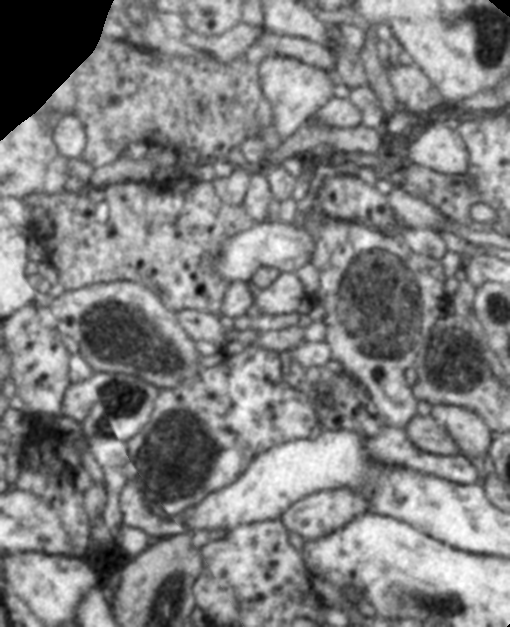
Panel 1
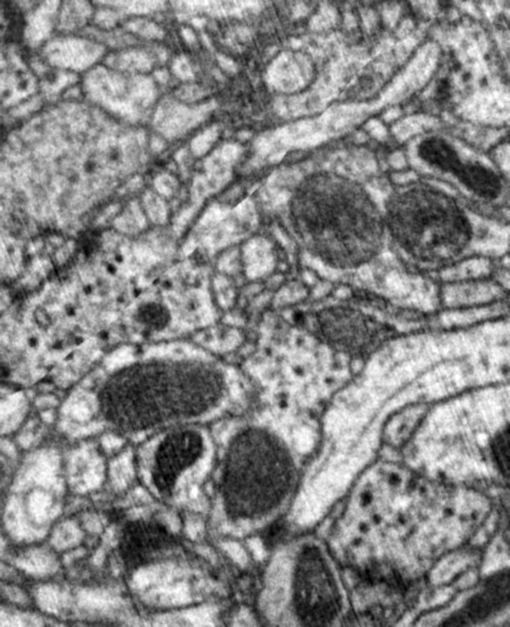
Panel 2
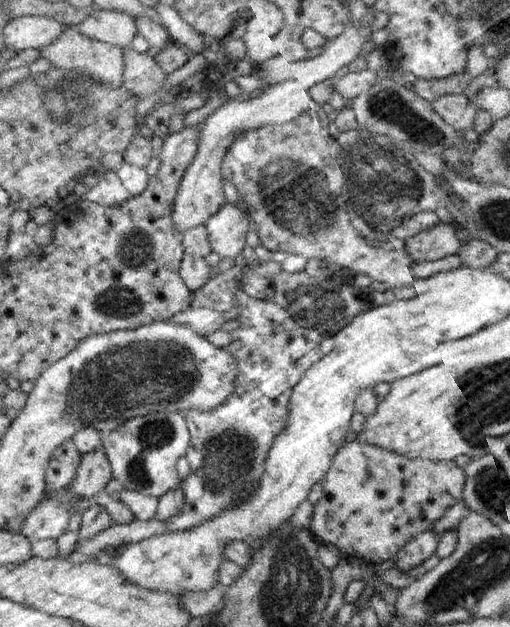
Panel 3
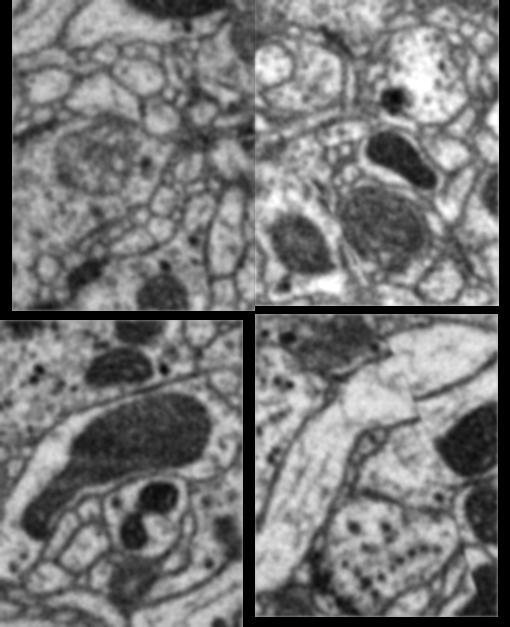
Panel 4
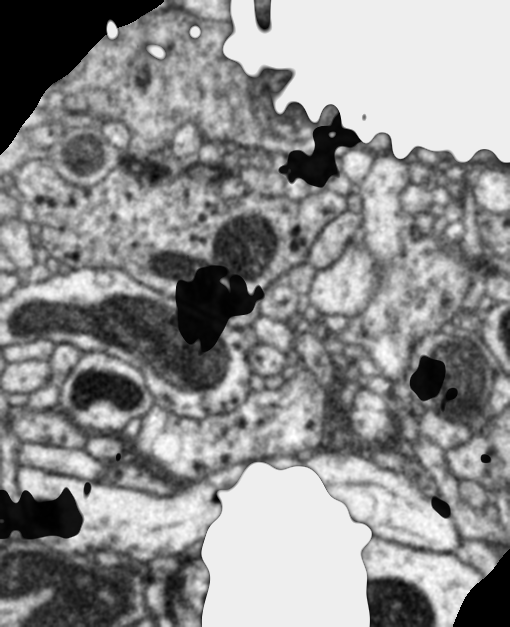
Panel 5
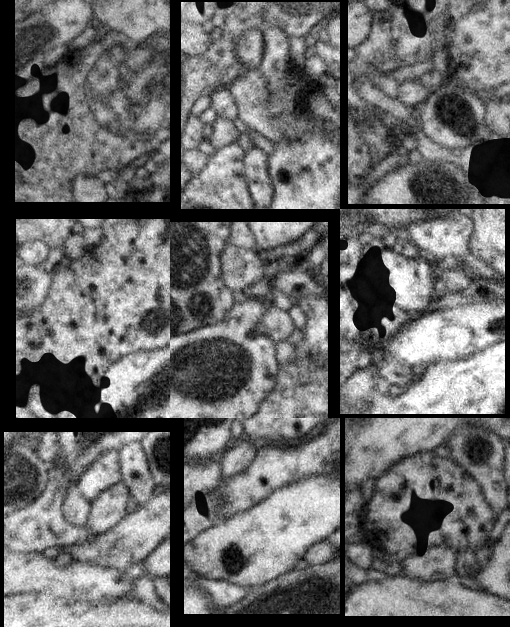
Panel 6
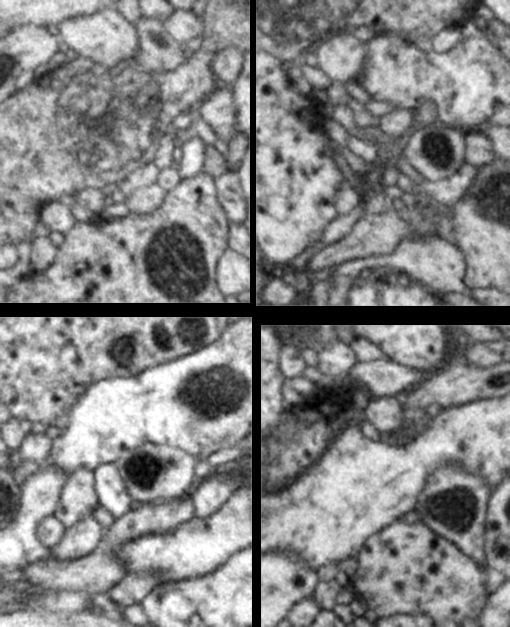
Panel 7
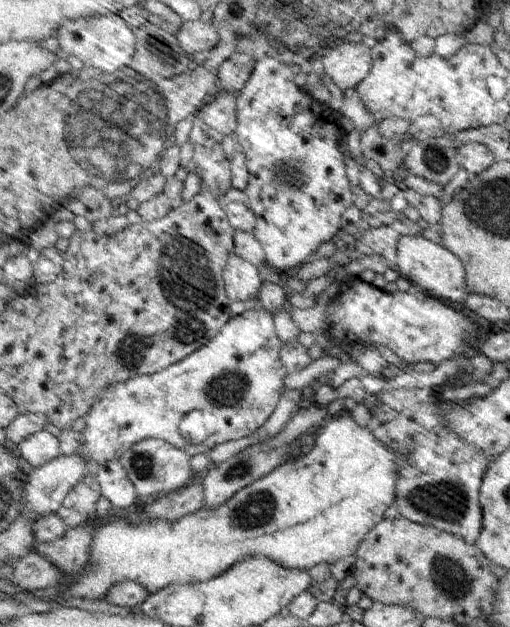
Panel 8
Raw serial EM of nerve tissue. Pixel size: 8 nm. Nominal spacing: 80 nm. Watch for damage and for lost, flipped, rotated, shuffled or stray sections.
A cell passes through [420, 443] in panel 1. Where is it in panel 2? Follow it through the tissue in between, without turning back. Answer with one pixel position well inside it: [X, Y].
[477, 293]

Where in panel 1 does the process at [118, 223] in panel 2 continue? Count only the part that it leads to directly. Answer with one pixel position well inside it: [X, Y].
[231, 192]

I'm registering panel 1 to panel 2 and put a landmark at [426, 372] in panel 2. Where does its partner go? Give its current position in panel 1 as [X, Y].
[365, 480]

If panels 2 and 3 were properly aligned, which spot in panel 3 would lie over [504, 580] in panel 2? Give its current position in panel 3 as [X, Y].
[482, 549]

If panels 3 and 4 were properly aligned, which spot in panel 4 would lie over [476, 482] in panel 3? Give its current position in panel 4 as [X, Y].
[468, 510]

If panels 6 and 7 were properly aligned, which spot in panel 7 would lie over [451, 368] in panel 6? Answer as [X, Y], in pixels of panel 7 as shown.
[446, 420]

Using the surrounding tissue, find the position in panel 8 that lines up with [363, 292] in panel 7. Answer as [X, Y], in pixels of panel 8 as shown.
[363, 300]

